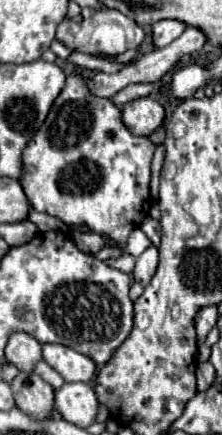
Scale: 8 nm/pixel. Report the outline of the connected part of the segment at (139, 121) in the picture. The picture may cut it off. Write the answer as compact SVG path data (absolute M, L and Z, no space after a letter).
M137 98L123 108L123 122L135 136L149 136L165 124L165 108L153 98Z

